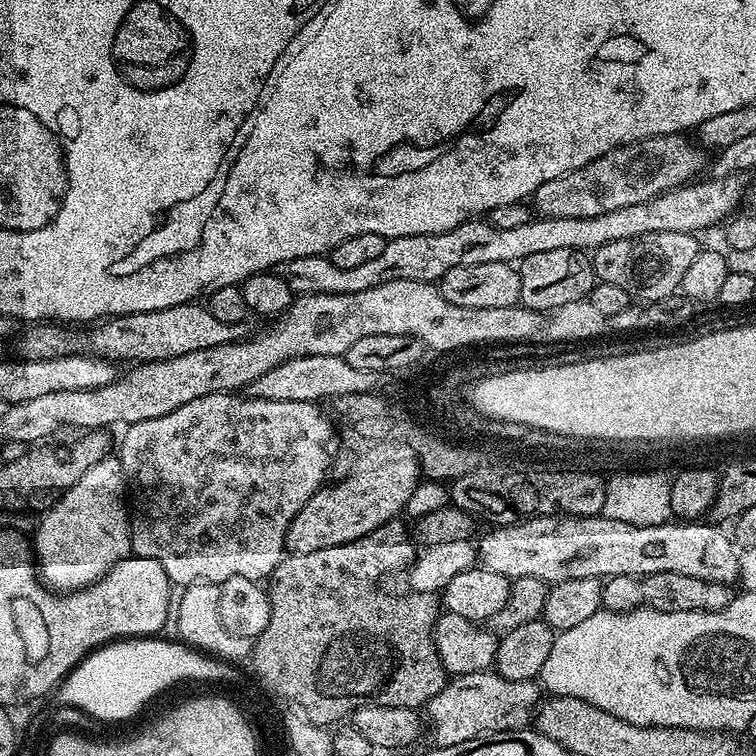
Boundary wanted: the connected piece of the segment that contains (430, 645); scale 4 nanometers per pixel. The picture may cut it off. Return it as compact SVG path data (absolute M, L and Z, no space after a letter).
M403 519L389 520L387 524L378 526L370 534L358 538L354 542L346 542L342 546L330 546L322 550L314 550L310 554L288 554L280 561L280 565L272 571L270 583L266 591L269 598L270 618L266 628L260 636L254 640L254 647L250 655L251 667L258 667L259 671L267 677L273 692L282 694L282 698L291 698L304 704L312 720L343 721L351 717L362 706L378 706L379 708L411 708L413 710L423 709L434 697L444 689L446 673L442 662L436 653L436 643L432 637L432 631L436 629L436 617L441 615L442 608L435 595L427 592L412 592L401 600L395 600L388 592L383 592L376 583L380 576L387 572L403 573L411 565L418 555L418 548L408 541L408 532L404 529Z

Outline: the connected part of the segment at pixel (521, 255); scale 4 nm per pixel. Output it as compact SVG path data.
M718 176L715 178L699 179L697 182L681 184L678 188L671 188L653 200L638 202L638 206L622 206L622 210L610 210L606 214L598 214L594 218L534 218L526 222L526 226L517 226L511 230L502 230L498 226L489 224L487 219L473 218L454 226L450 230L442 230L438 234L410 234L409 236L393 236L388 240L386 250L371 262L365 262L355 270L338 270L334 262L327 255L294 258L290 262L277 264L274 271L280 275L282 282L290 286L296 296L310 294L354 294L358 290L370 290L382 282L395 280L409 280L410 282L438 282L446 274L446 270L454 270L454 266L466 266L478 262L502 262L515 265L517 262L530 258L530 254L542 254L545 250L566 250L573 248L575 252L591 254L596 249L606 246L610 242L622 242L622 238L638 238L642 234L655 232L690 232L700 234L703 228L712 228L716 223L727 221L737 211L740 199L744 196L744 187L749 177Z

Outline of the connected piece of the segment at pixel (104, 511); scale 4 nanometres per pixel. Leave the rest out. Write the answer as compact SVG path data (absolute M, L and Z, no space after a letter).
M109 458L90 466L74 486L65 488L60 500L40 520L34 536L34 559L41 581L53 591L67 594L87 588L110 571L119 560L132 552L132 521L130 500L126 495L126 481L119 459Z

